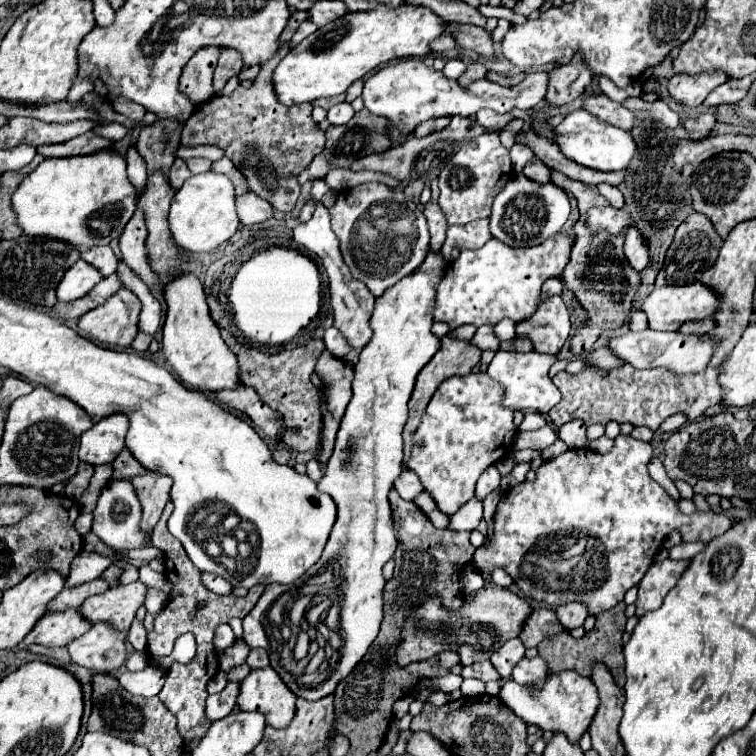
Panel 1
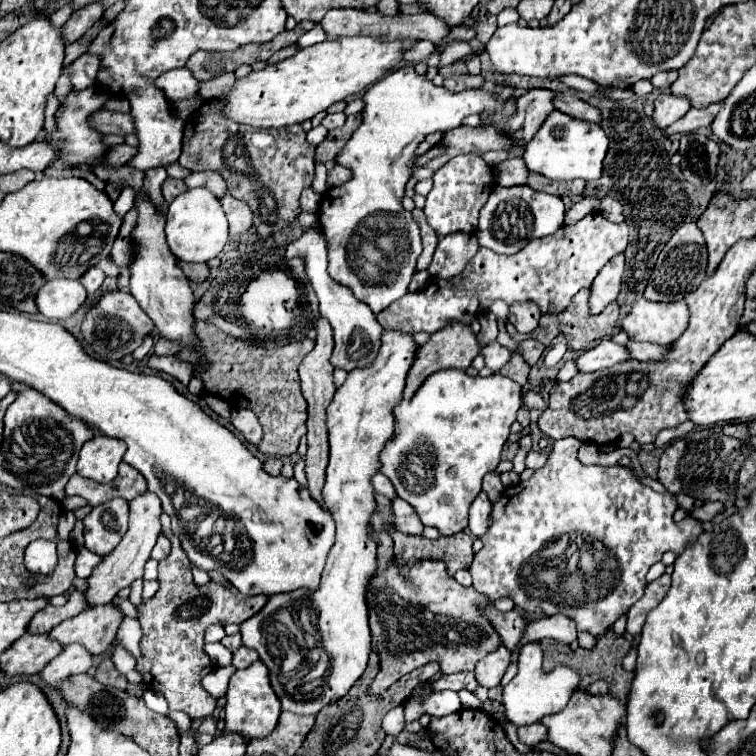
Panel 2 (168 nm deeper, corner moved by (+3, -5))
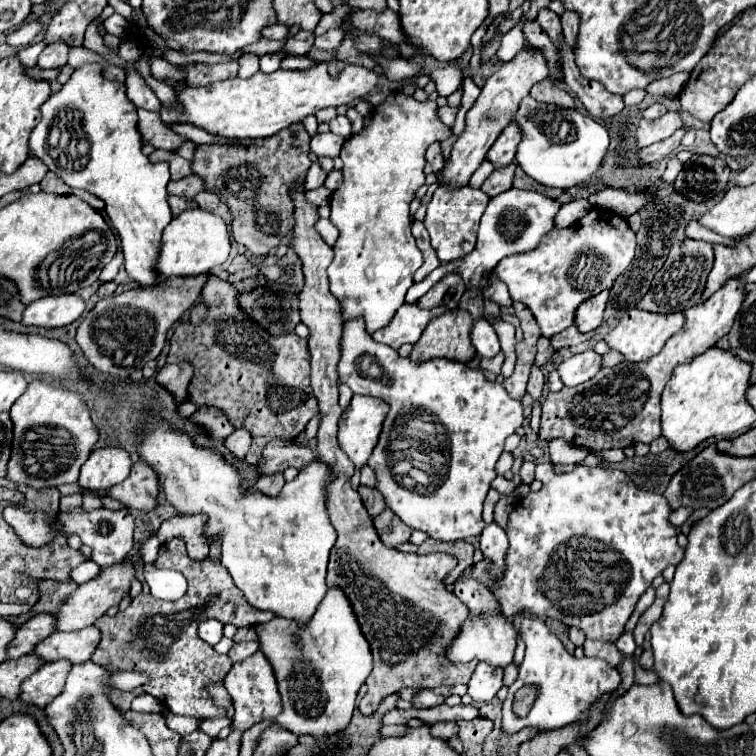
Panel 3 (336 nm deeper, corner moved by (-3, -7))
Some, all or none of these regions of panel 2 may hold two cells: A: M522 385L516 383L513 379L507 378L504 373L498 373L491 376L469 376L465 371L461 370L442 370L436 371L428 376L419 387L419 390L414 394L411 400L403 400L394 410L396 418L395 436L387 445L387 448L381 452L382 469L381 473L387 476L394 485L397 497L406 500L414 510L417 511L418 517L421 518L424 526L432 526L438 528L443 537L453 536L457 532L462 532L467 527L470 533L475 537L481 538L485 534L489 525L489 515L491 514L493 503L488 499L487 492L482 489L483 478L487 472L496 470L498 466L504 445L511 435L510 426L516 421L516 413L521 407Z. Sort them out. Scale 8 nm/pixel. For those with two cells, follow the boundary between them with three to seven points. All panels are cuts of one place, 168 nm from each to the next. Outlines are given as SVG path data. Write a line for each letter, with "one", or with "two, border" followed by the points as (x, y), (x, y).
A: two, border (481, 488), (473, 497), (468, 508), (467, 526)

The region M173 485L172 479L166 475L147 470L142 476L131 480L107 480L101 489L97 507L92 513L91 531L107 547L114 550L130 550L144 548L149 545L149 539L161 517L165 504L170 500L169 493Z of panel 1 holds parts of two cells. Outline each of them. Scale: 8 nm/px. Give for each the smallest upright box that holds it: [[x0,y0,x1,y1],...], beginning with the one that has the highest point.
[[130,470,173,539],[91,480,149,550]]

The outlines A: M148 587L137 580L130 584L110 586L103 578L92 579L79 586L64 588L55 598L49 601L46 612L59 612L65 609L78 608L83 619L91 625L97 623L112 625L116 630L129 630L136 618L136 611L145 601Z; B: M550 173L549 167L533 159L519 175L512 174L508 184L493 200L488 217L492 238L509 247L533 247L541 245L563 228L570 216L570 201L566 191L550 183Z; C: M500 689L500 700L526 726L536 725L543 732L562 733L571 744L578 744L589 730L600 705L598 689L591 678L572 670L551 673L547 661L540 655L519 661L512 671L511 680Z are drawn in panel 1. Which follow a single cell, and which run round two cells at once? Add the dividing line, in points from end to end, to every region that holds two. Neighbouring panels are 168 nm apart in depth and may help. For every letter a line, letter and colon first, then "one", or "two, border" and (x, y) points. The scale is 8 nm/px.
A: two, border (110, 587), (100, 593), (87, 597), (78, 607)
B: two, border (521, 172), (530, 180), (541, 183), (549, 182)
C: two, border (551, 673), (541, 687), (535, 691), (517, 683), (513, 679), (511, 680)

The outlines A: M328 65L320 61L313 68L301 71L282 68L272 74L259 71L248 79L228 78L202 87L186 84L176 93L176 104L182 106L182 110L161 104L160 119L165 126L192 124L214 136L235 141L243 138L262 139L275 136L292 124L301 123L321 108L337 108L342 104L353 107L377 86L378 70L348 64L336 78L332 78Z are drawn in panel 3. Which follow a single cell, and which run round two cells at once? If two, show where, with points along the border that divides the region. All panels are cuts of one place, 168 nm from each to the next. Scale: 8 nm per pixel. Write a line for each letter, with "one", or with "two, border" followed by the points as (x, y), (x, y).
A: one

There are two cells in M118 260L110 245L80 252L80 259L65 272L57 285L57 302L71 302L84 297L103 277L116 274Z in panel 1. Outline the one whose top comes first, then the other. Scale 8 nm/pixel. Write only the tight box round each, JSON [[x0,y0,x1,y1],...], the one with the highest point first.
[[80,245,118,277],[57,259,103,302]]

